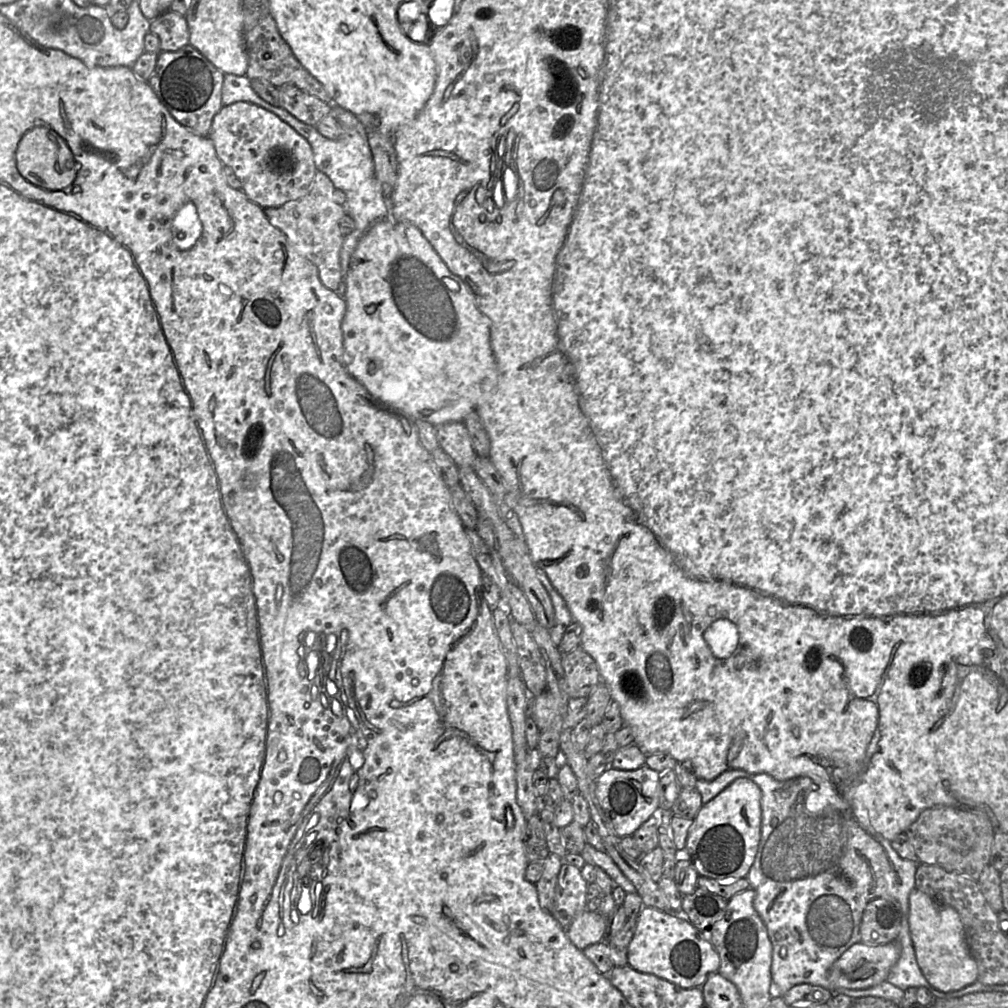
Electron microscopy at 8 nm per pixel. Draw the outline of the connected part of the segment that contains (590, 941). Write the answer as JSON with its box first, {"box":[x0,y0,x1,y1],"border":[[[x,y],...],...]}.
{"box":[565,910,605,950],"border":[[[588,910],[579,914],[565,929],[571,943],[579,950],[605,941],[605,917]]]}

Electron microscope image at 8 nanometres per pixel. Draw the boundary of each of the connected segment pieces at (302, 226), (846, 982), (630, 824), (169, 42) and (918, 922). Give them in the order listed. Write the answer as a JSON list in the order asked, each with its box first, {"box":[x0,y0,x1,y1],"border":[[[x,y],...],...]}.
[{"box":[263,170,347,292],"border":[[[317,170],[306,195],[279,207],[263,208],[263,212],[270,224],[284,234],[289,244],[315,265],[321,283],[333,292],[339,292],[340,286],[344,285],[340,261],[344,236],[339,223],[347,213],[342,205],[334,201],[334,190],[330,178]]]},{"box":[829,941,900,990],"border":[[[897,941],[883,945],[853,944],[830,967],[829,990],[866,989],[886,981],[900,953]]]},{"box":[596,764,660,836],"border":[[[646,764],[637,770],[610,768],[596,780],[596,797],[617,836],[633,835],[658,810],[659,781],[660,773]]]},{"box":[150,10,189,52],"border":[[[171,10],[151,21],[150,32],[160,39],[161,51],[175,52],[189,44],[186,17]]]},{"box":[907,888,977,992],"border":[[[915,888],[909,895],[907,923],[917,964],[932,987],[951,992],[977,981],[977,963],[971,955],[961,918],[954,908],[936,902]]]}]

